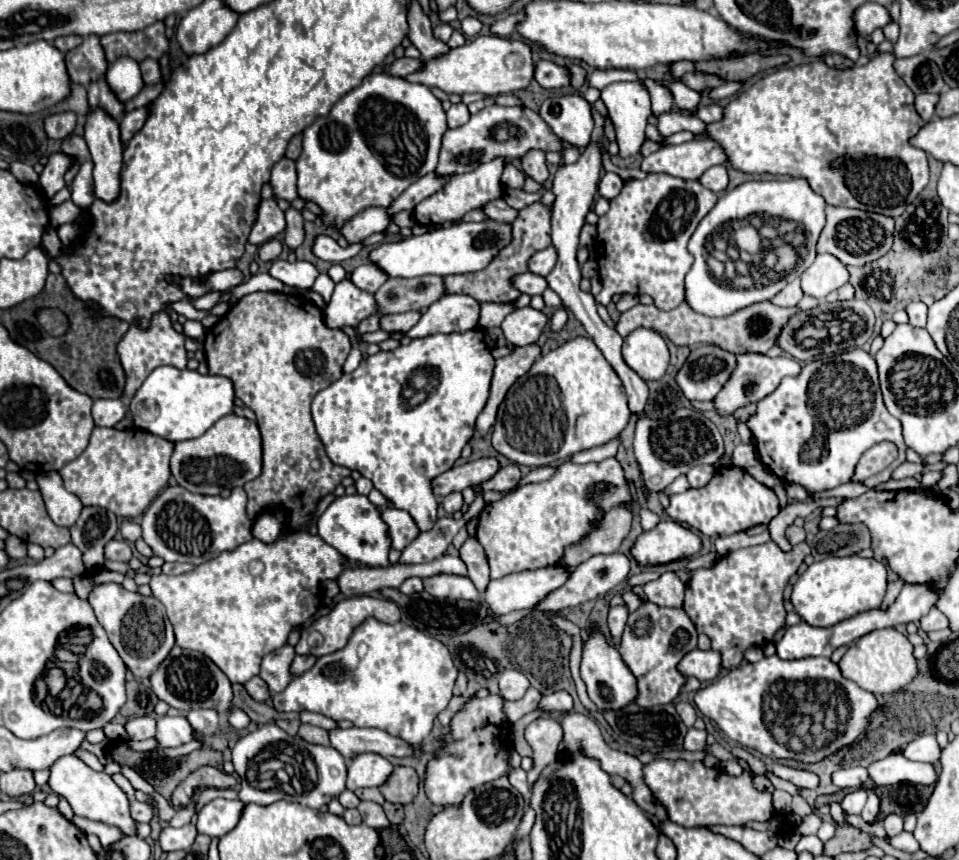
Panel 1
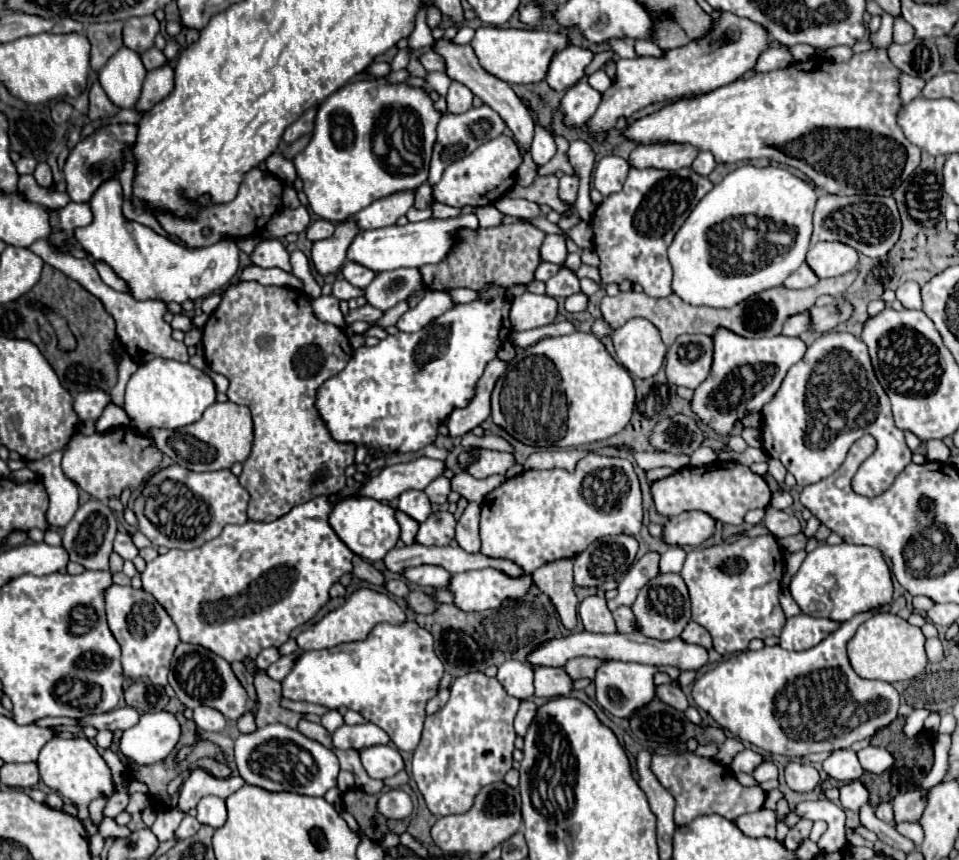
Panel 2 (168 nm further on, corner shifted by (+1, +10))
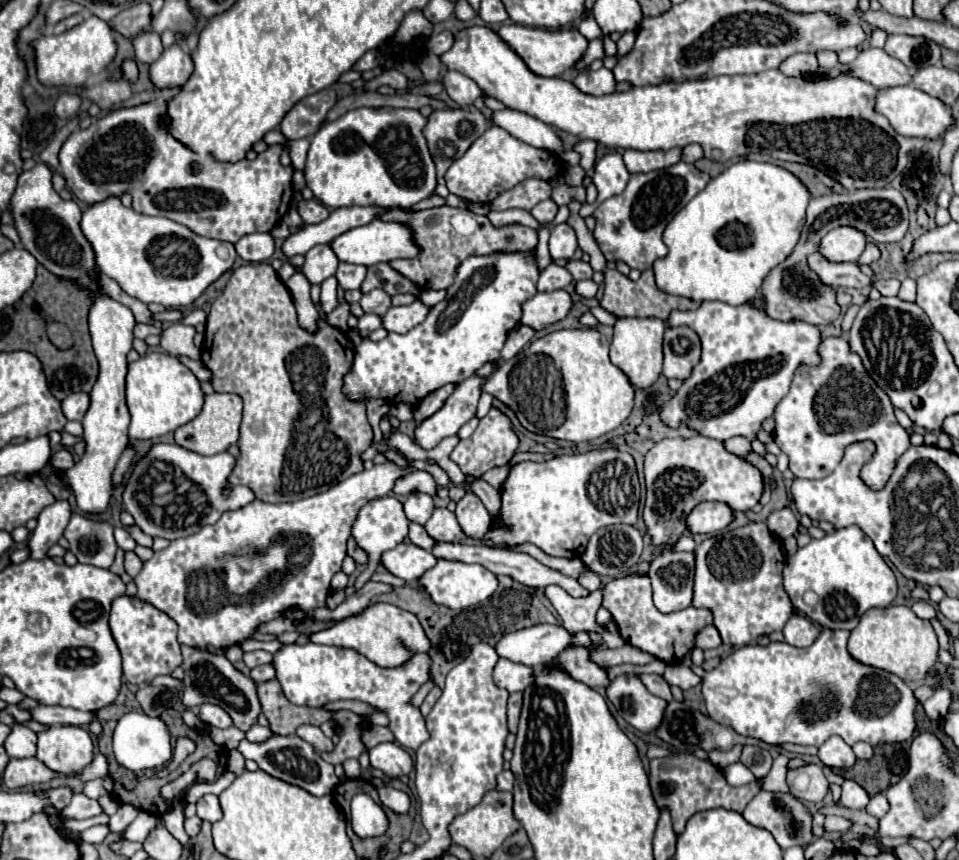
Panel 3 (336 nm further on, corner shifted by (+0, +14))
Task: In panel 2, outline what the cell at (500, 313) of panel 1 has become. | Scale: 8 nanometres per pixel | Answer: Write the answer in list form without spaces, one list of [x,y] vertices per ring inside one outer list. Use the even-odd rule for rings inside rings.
[[[455,288],[455,290],[449,290],[451,298],[459,304],[469,304],[469,302],[475,302],[479,300],[479,292],[475,290],[469,290],[469,288]]]

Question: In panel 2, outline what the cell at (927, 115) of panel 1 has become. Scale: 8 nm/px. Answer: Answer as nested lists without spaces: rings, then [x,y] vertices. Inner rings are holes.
[[[901,74],[899,84],[901,84],[901,92],[899,92],[899,96],[901,96],[903,104],[907,104],[907,102],[913,102],[915,98],[921,96],[923,86],[925,86],[925,80],[915,78],[915,76],[909,76],[909,74]]]

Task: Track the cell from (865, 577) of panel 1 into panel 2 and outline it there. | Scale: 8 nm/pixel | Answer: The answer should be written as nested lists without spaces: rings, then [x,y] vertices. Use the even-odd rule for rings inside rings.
[[[819,544],[803,560],[799,572],[793,576],[789,584],[789,590],[805,614],[825,616],[839,622],[847,622],[849,618],[853,618],[863,610],[885,606],[891,602],[893,596],[891,570],[883,554],[871,546],[855,546],[855,544],[839,544],[839,546]],[[813,602],[821,602],[823,608],[811,608]]]

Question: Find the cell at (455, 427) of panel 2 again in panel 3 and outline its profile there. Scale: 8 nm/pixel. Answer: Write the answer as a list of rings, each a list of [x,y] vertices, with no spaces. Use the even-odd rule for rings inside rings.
[[[472,376],[456,386],[456,390],[448,396],[444,406],[434,412],[432,416],[424,418],[416,428],[414,428],[414,442],[424,448],[432,450],[434,446],[440,444],[442,438],[458,434],[460,426],[468,422],[476,414],[478,398],[480,398],[480,386],[486,378]]]

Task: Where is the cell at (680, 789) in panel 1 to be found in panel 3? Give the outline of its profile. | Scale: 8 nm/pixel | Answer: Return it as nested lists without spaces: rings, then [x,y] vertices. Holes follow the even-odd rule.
[[[678,754],[672,758],[654,758],[650,760],[650,772],[648,772],[650,788],[654,802],[660,810],[670,810],[672,816],[672,828],[676,834],[680,834],[688,822],[688,818],[696,812],[704,812],[710,808],[726,808],[726,810],[736,810],[742,812],[746,804],[760,792],[758,784],[746,784],[732,788],[726,784],[722,772],[706,760],[696,758],[694,754]]]

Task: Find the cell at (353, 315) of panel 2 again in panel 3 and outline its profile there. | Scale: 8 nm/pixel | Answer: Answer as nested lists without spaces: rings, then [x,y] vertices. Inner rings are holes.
[[[342,302],[342,304],[340,304],[336,310],[332,310],[324,320],[326,320],[330,326],[336,326],[338,330],[348,330],[348,326],[346,326],[348,316],[350,316],[350,306],[348,306],[348,302]]]

